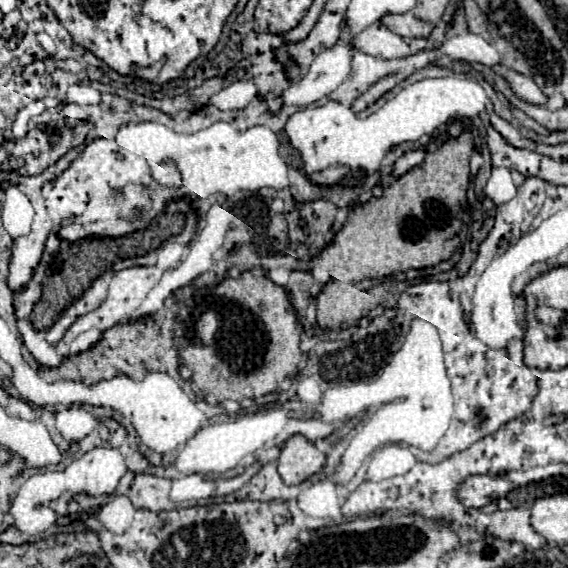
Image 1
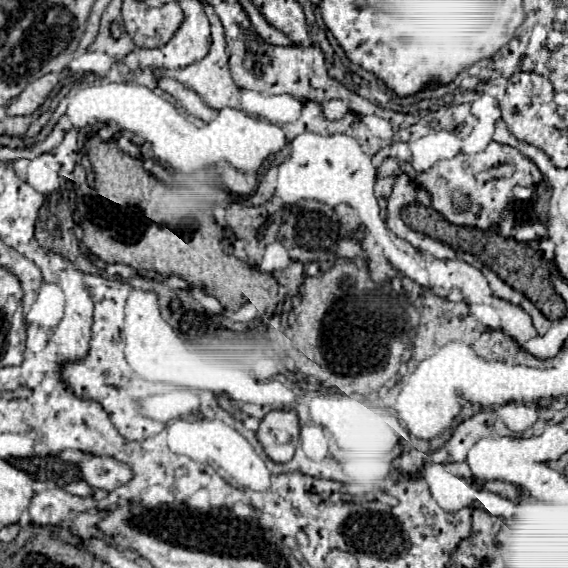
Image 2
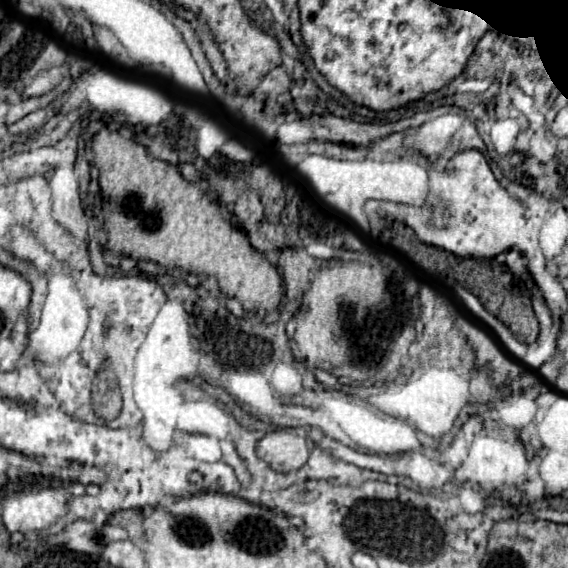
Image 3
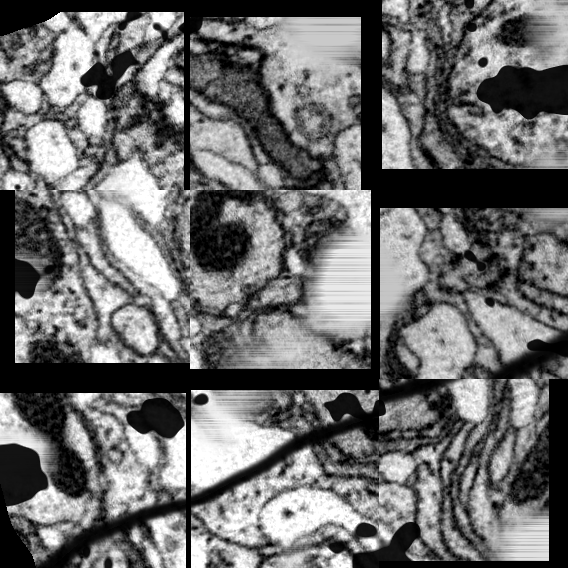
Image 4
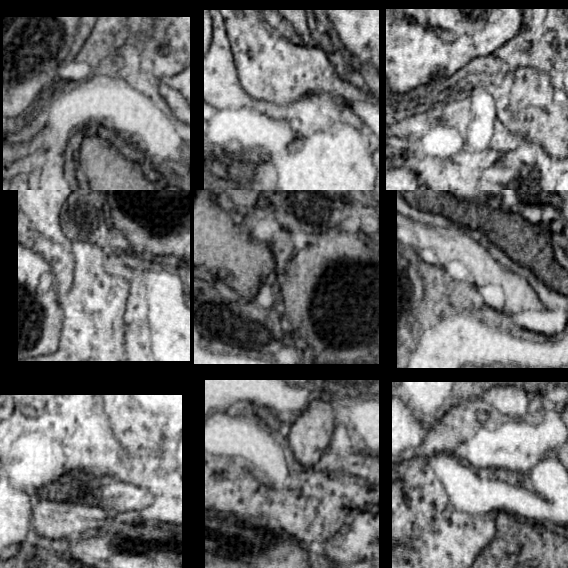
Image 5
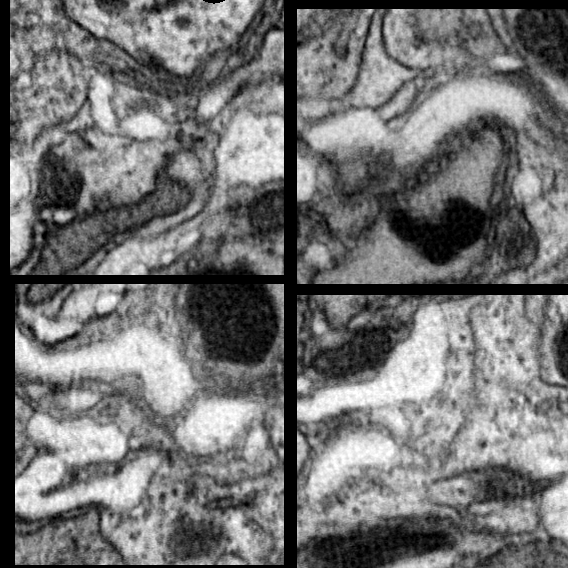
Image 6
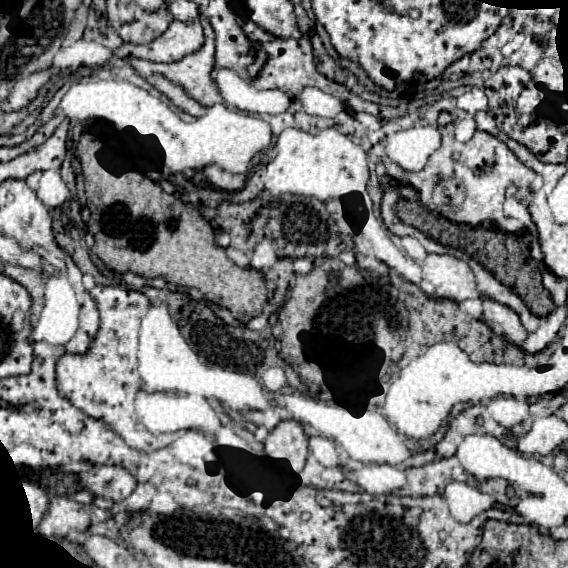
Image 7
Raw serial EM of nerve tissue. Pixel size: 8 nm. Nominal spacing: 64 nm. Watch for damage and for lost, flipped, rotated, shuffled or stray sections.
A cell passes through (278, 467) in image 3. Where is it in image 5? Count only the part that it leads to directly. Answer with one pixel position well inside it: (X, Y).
(310, 432)

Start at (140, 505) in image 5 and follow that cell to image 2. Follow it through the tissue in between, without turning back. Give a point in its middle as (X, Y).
(105, 474)

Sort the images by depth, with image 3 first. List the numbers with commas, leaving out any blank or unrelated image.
3, 4, 1, 7, 2, 6, 5

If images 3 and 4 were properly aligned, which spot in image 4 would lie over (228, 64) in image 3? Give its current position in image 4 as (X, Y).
(543, 290)

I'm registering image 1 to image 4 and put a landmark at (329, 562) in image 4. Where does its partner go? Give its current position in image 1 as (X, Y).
(548, 298)

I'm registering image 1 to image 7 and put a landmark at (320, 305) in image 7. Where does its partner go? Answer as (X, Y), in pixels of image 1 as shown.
(263, 313)

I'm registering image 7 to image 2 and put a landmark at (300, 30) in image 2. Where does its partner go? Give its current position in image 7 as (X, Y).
(289, 22)

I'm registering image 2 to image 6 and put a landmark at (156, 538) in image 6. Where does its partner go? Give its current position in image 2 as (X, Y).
(415, 534)

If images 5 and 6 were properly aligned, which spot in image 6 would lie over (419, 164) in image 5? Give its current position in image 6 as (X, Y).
(164, 145)

